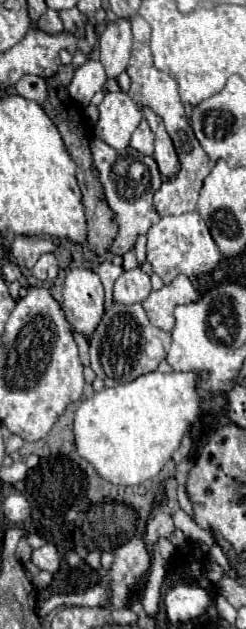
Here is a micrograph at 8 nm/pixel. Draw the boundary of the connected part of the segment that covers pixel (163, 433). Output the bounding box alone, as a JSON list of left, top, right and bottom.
[75,370,207,486]

